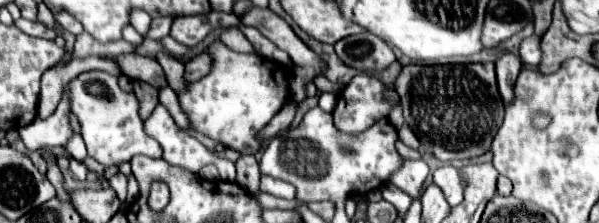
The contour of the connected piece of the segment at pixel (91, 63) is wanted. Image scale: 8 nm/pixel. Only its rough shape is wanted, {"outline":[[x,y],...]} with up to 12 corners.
{"outline":[[90,56],[56,64],[42,76],[38,118],[54,112],[62,82],[90,70],[124,74],[114,58]]}

